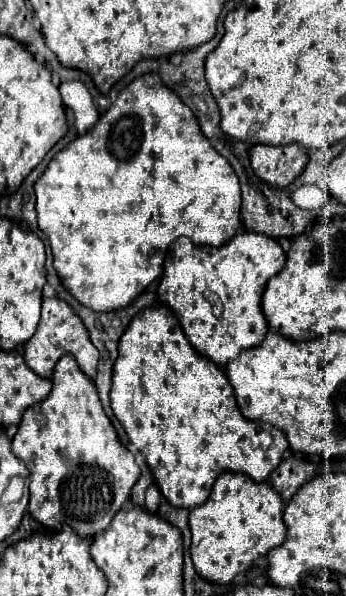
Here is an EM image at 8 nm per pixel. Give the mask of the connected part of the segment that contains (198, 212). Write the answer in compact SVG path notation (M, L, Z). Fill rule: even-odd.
M155 72L143 74L143 76L135 78L129 86L125 86L121 90L121 94L117 96L117 100L113 102L113 106L97 120L93 130L75 138L67 148L63 148L61 152L57 152L53 156L53 160L49 162L43 176L35 182L35 194L37 194L37 226L49 240L53 260L55 260L53 264L61 278L61 284L71 292L71 296L77 302L91 308L93 312L109 312L109 310L121 310L121 308L129 306L153 280L157 280L163 274L165 252L175 238L189 236L199 246L215 246L217 248L217 246L227 244L241 228L241 218L239 218L241 188L239 188L239 180L237 180L233 168L221 154L217 154L211 148L207 138L201 134L199 122L195 120L195 114L191 112L191 108L187 108L187 104L183 104L183 100L179 100L179 96L175 96L175 92L171 92L159 80L159 76Z

